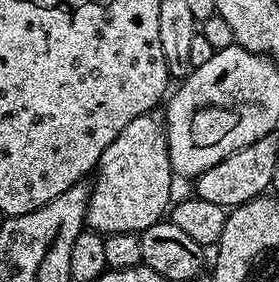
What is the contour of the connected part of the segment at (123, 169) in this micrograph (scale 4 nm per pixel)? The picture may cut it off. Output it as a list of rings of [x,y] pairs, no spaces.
[[[147,114],[140,118],[132,118],[132,122],[128,122],[128,126],[120,130],[120,134],[116,134],[116,142],[112,142],[112,146],[104,150],[92,180],[90,201],[86,207],[85,227],[87,229],[101,232],[106,236],[117,232],[141,234],[148,226],[159,223],[167,215],[172,204],[170,187],[173,186],[174,180],[176,181],[176,173],[171,168],[168,158],[166,125],[156,117],[157,115]]]

